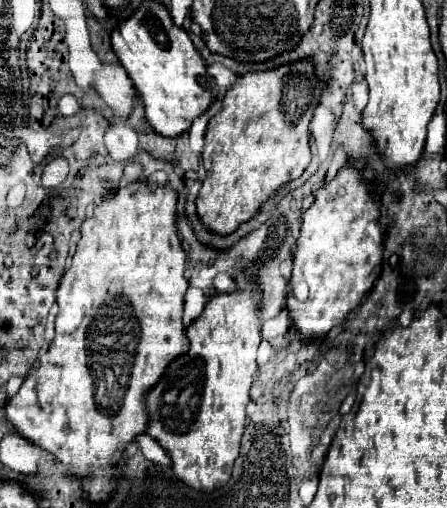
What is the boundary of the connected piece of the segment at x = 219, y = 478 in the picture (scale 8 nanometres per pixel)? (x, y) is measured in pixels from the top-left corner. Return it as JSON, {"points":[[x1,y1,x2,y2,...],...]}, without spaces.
{"points":[[250,283,246,289,234,287,232,293,218,293,218,291,212,293,212,295,208,297,208,303,206,303,204,311,202,311,202,315,200,315,198,319,194,319,194,321,190,323,190,327,186,329,186,335,188,335,188,339,190,339,190,349,188,349,188,353,176,357,176,359,166,367,164,375,160,377,160,381,144,393,146,411,148,411,148,415,150,415,146,433,148,433,150,437,154,437,154,439,170,453,174,473,176,473,178,479,182,479,188,487,202,489,202,491,212,491,212,489,216,489,216,487,222,487,222,485,230,479,232,465,234,465,234,461,236,461,236,457,238,457,238,449,240,449,240,437,242,437,242,433,244,433,244,419,246,419,246,405,248,405,248,401,250,401,248,391,250,391,250,385,252,385,252,375,254,375,256,369,258,369,258,365,256,365,256,349,258,349,260,341,262,341,262,337,260,337,260,307,262,307,262,291,260,291,260,287,254,285,254,283]]}

